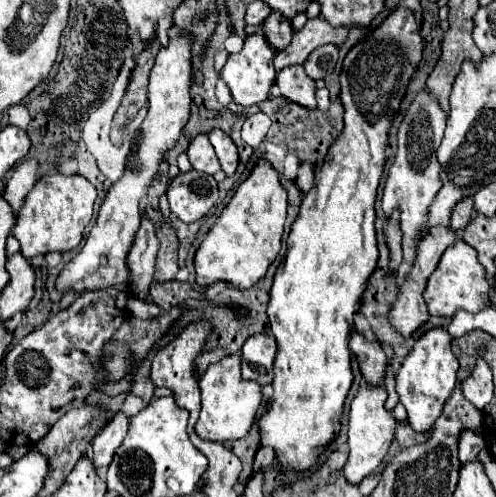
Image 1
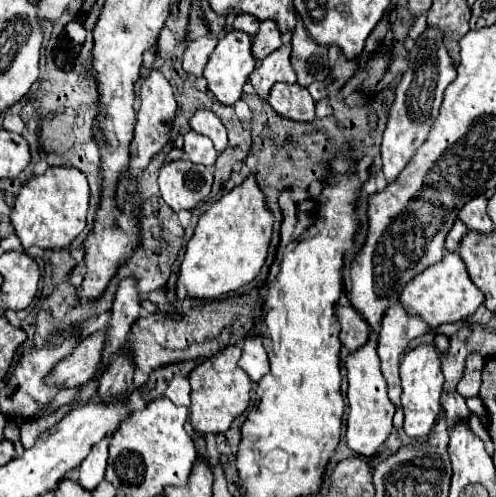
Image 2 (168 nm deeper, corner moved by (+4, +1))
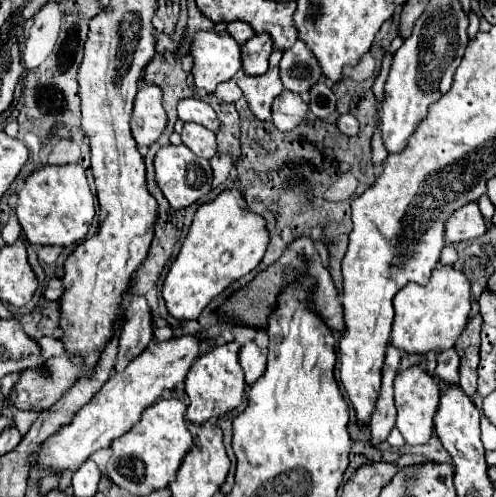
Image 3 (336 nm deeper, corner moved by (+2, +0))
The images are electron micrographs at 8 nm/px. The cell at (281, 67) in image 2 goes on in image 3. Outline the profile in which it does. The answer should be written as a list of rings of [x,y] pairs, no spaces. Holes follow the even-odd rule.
[[[269,67],[263,75],[245,75],[241,73],[237,79],[243,95],[247,97],[249,109],[261,121],[271,119],[271,103],[283,91],[283,83],[279,77],[279,67]]]

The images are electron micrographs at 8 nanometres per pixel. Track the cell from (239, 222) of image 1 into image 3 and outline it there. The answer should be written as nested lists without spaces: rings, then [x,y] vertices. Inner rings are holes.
[[[225,189],[213,201],[197,209],[191,229],[177,259],[171,263],[163,285],[163,299],[173,317],[197,319],[213,297],[261,263],[269,245],[267,223],[261,215],[243,209],[239,205],[241,199],[243,193],[239,189]]]

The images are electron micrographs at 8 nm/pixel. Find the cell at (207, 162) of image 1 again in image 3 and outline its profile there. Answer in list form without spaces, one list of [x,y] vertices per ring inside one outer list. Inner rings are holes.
[[[185,123],[183,133],[181,133],[183,143],[197,155],[203,159],[213,159],[217,155],[217,141],[215,141],[215,133],[205,129],[203,125],[197,123]]]

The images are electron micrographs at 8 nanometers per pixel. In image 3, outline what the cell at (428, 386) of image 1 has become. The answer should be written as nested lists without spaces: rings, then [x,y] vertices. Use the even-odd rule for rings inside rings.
[[[413,365],[395,377],[395,407],[397,407],[395,427],[401,431],[401,435],[409,445],[423,445],[429,441],[429,437],[433,435],[433,417],[437,413],[437,403],[439,403],[439,385],[427,369]]]

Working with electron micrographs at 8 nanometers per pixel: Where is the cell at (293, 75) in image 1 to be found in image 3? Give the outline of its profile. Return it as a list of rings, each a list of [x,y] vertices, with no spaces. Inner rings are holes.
[[[283,91],[273,101],[273,123],[279,131],[291,131],[299,123],[303,123],[309,115],[309,103],[301,99],[301,95]]]

